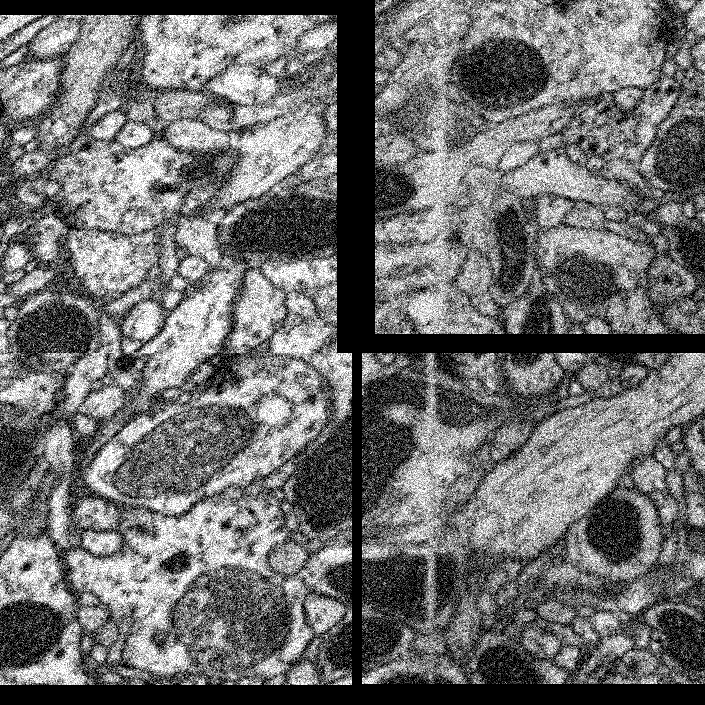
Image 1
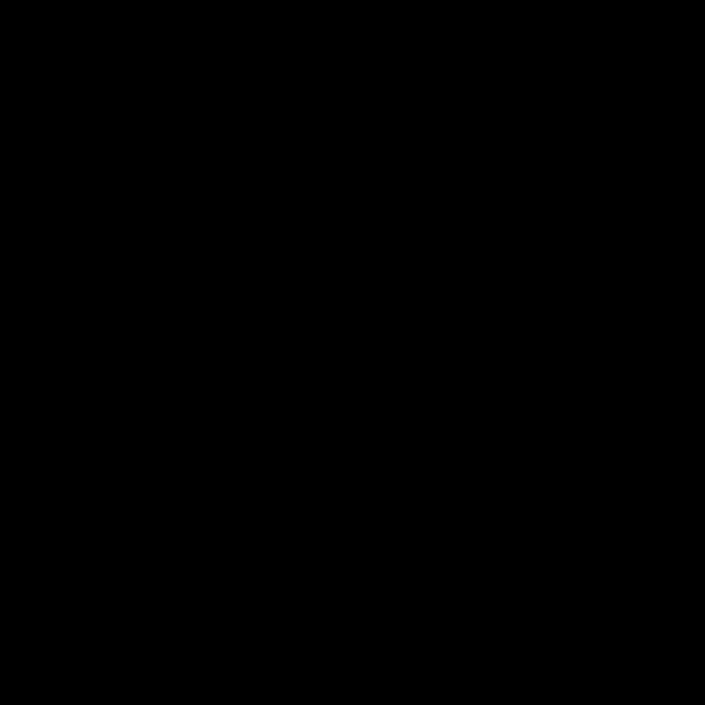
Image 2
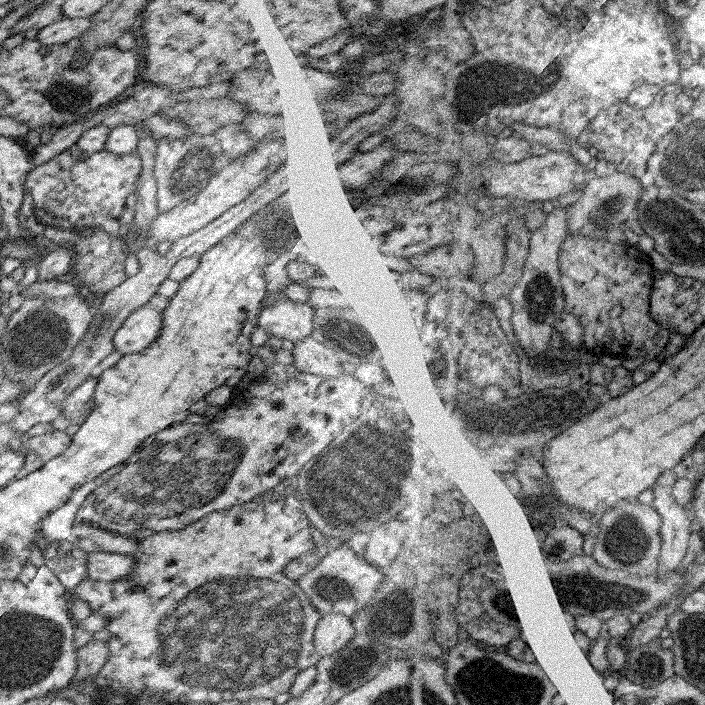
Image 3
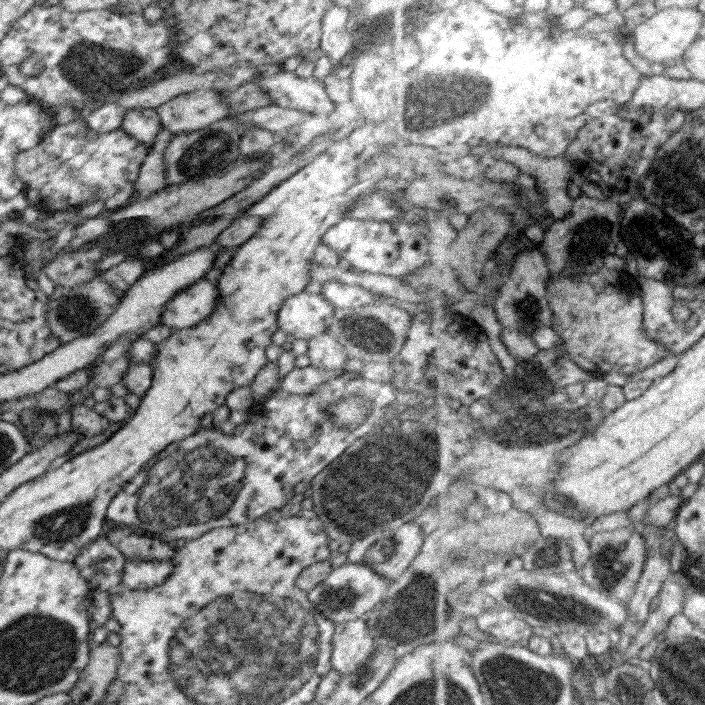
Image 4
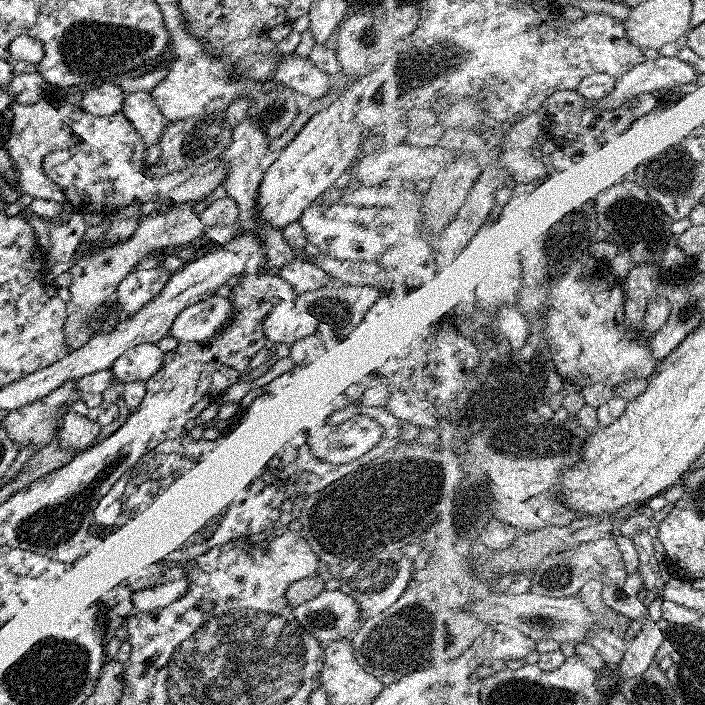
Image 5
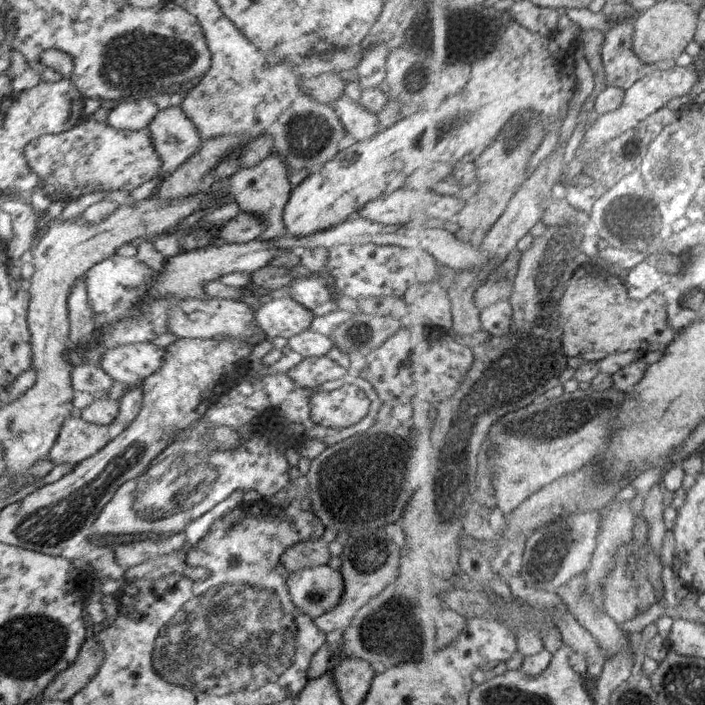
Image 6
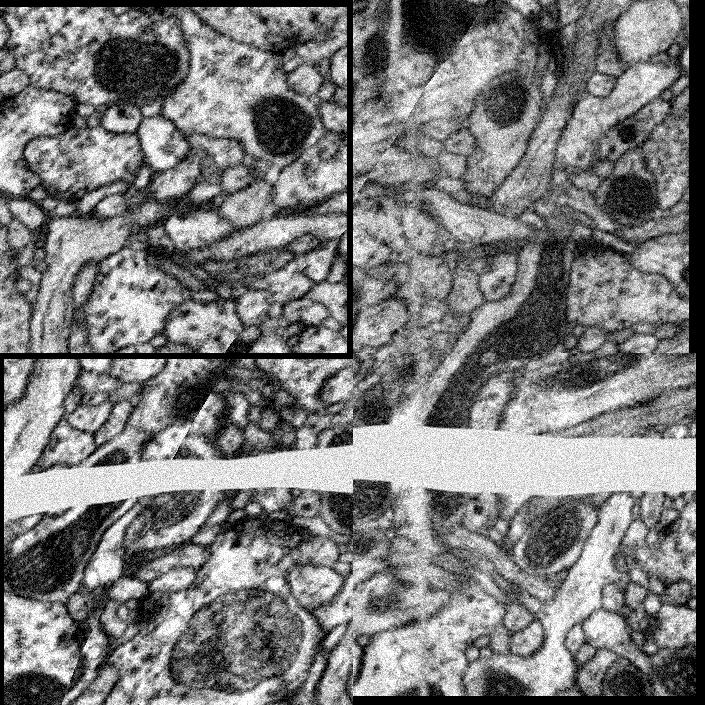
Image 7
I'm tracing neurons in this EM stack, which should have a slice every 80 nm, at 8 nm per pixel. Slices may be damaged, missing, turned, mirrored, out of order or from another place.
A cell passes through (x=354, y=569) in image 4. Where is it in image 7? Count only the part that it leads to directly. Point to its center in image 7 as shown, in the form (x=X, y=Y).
(x=312, y=586)

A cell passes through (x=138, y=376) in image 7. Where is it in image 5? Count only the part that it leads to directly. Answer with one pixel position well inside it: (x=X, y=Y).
(x=136, y=365)

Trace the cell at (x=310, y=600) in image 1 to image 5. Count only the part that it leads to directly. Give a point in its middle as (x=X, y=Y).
(x=350, y=689)

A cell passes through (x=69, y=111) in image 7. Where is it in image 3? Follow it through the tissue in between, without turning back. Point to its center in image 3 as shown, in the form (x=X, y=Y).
(x=1, y=164)

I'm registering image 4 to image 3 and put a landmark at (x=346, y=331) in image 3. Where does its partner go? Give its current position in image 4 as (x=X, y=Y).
(x=368, y=328)

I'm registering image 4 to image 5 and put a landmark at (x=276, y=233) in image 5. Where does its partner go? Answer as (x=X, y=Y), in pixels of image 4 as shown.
(x=309, y=243)

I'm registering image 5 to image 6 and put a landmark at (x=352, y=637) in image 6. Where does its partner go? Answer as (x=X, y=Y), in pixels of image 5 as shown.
(x=357, y=651)

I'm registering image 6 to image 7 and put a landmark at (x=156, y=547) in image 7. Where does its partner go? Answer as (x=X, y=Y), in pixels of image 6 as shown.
(x=150, y=536)

